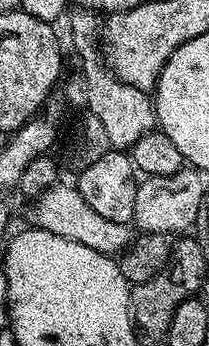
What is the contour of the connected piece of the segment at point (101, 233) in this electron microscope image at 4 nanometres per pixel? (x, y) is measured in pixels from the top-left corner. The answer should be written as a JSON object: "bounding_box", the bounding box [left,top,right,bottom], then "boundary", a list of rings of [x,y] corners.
{"bounding_box":[31,182,133,257],"boundary":[[[60,182],[39,196],[34,197],[31,216],[34,227],[44,228],[61,238],[69,238],[69,242],[77,242],[81,246],[89,246],[89,250],[97,250],[101,254],[114,257],[122,254],[133,243],[133,228],[131,224],[109,222],[109,218],[101,218],[85,198],[81,198],[78,187],[74,183]]]}

